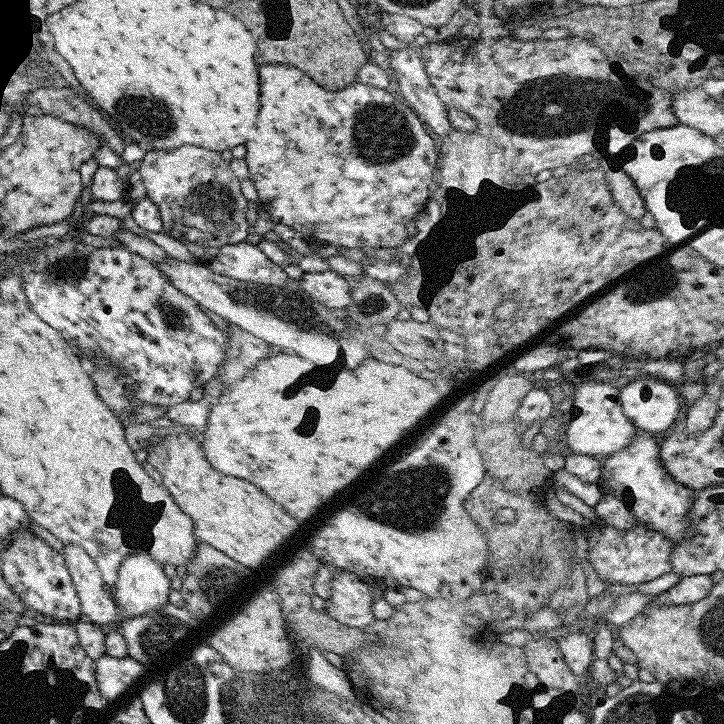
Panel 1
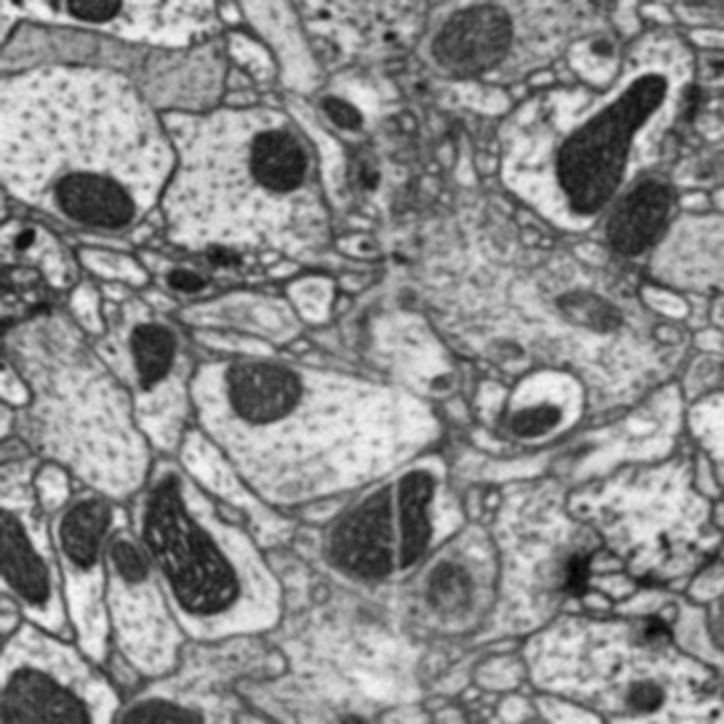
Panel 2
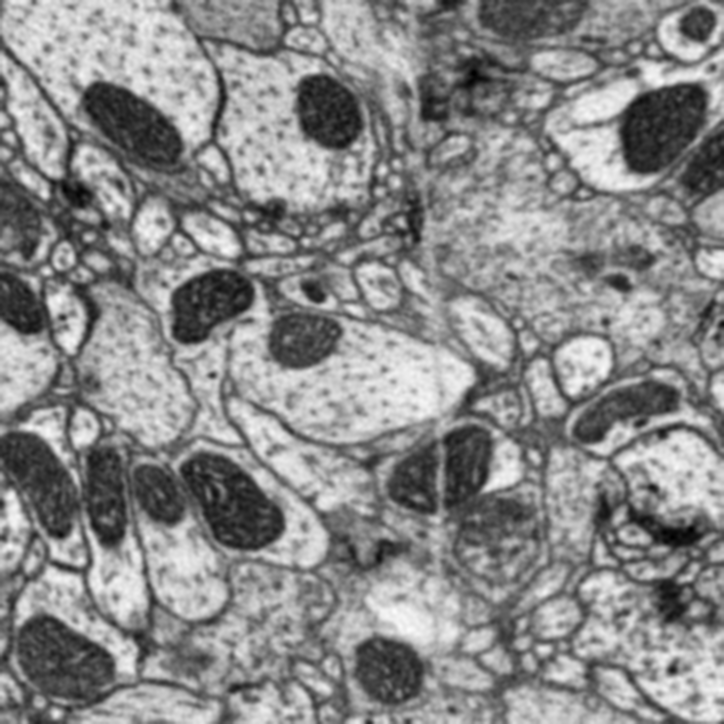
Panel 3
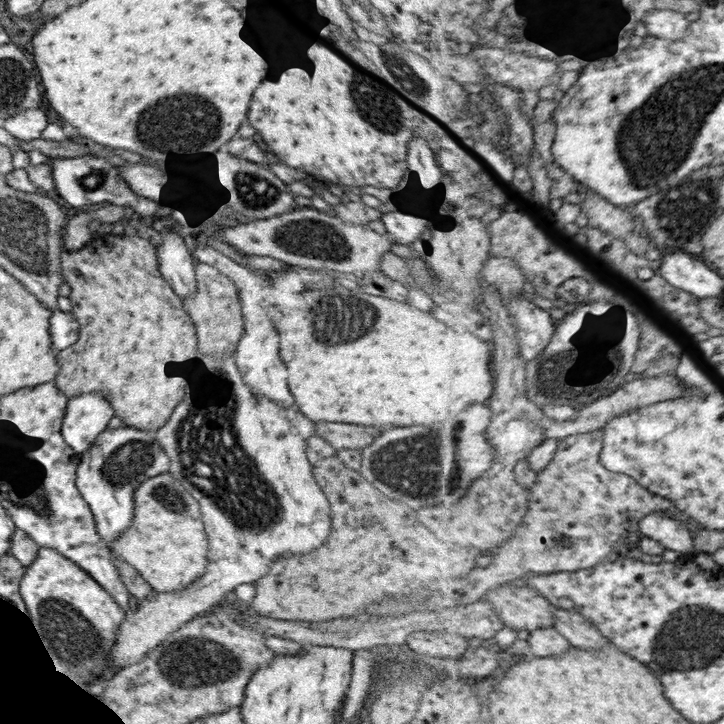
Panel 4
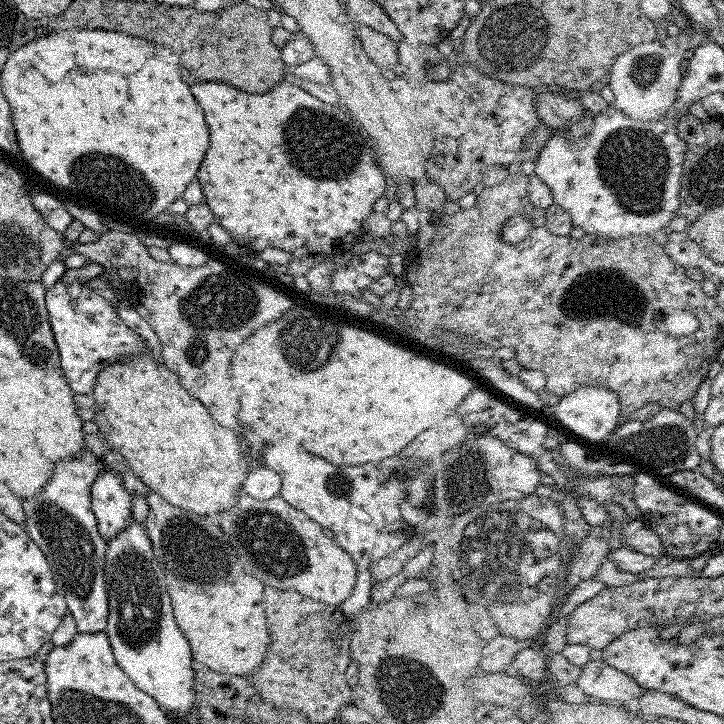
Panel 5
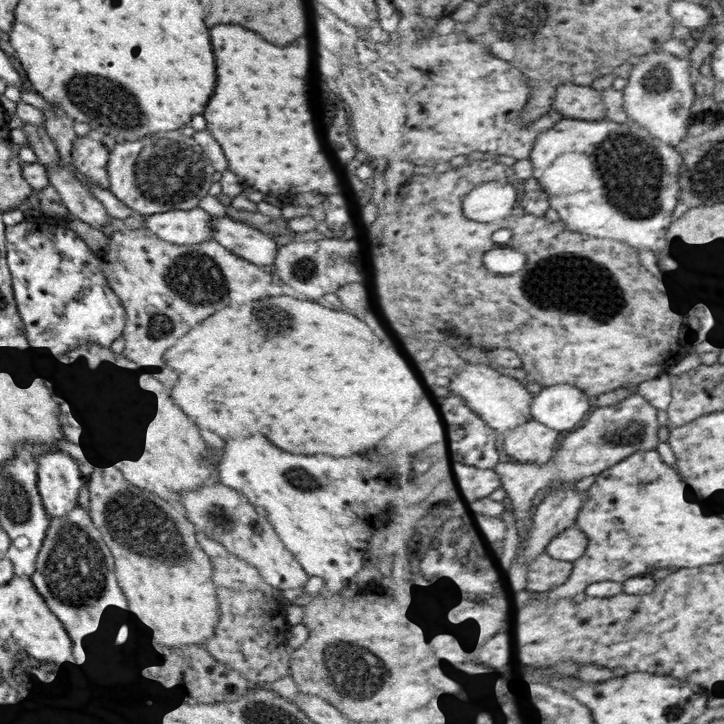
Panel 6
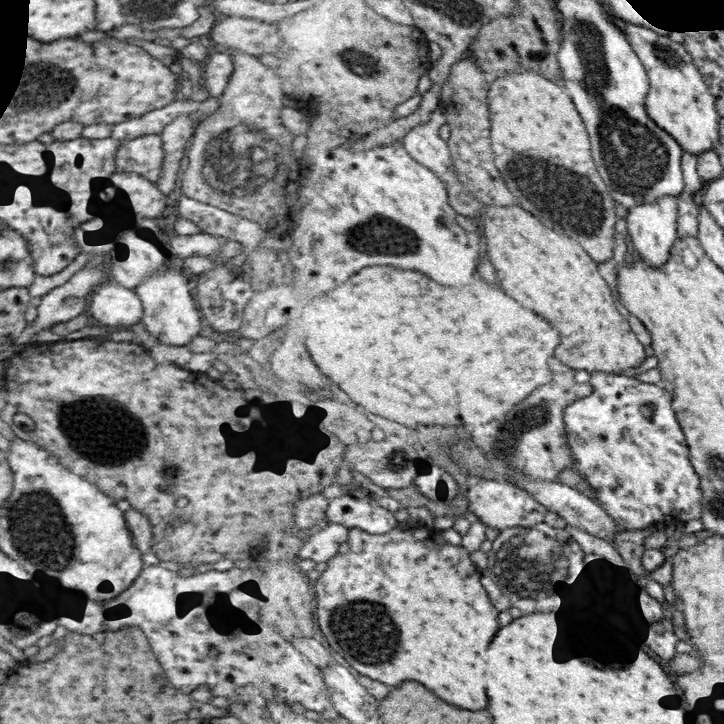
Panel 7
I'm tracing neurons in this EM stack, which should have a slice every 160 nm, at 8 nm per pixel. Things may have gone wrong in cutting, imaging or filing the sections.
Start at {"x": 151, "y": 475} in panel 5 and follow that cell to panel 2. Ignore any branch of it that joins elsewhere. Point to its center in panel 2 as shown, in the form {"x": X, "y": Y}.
{"x": 81, "y": 420}

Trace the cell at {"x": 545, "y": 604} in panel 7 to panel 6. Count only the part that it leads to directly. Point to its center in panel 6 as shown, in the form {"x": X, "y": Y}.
{"x": 121, "y": 162}

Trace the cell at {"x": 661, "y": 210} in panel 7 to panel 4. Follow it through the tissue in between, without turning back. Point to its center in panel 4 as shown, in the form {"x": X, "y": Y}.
{"x": 86, "y": 417}

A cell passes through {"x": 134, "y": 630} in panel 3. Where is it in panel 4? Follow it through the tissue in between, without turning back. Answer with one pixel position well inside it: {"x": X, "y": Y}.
{"x": 117, "y": 462}

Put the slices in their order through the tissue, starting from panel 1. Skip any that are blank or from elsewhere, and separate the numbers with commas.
1, 7, 6, 5, 3, 2, 4

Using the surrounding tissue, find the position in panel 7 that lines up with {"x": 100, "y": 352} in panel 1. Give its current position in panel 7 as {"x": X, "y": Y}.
{"x": 658, "y": 436}

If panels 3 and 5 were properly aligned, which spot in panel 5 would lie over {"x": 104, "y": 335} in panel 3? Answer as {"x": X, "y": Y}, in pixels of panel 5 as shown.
{"x": 113, "y": 360}

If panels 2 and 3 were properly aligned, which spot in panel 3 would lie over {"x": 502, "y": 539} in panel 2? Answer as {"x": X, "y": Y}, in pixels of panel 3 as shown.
{"x": 541, "y": 492}

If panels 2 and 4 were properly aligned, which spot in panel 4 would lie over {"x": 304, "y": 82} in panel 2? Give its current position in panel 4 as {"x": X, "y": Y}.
{"x": 372, "y": 32}

